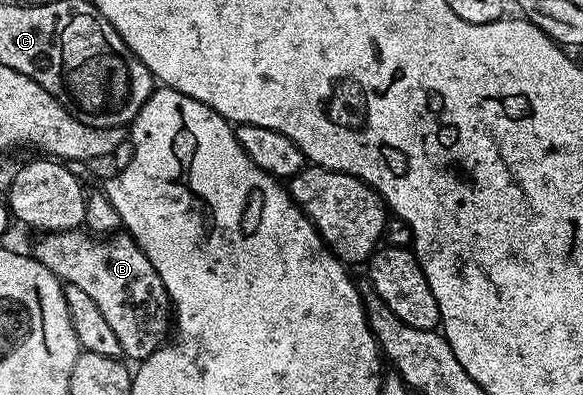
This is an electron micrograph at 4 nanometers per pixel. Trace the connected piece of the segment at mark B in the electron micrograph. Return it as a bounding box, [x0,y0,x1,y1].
[37,228,171,362]

